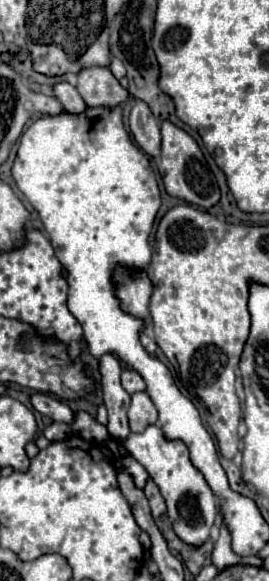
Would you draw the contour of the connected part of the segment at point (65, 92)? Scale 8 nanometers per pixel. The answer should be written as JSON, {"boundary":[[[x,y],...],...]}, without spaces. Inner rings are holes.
{"boundary":[[[60,82],[54,86],[54,94],[56,98],[62,102],[64,110],[68,114],[74,114],[74,116],[80,116],[82,112],[86,112],[86,104],[82,100],[82,96],[78,94],[78,90],[74,86],[70,86],[68,82]]]}

